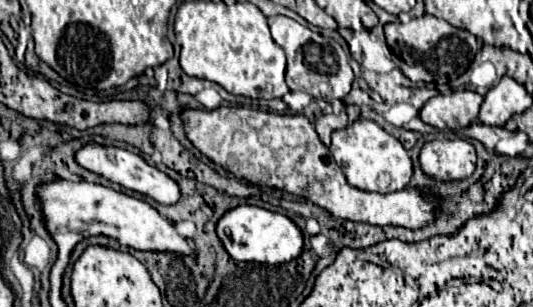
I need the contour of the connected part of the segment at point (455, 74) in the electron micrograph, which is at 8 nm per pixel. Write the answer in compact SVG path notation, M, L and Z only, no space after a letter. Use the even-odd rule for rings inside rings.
M421 16L413 18L407 24L393 22L385 24L385 38L393 52L395 66L411 80L411 82L433 82L441 94L451 92L451 82L455 82L473 62L475 54L479 52L479 42L473 34L461 28L453 28L445 20L435 16Z

